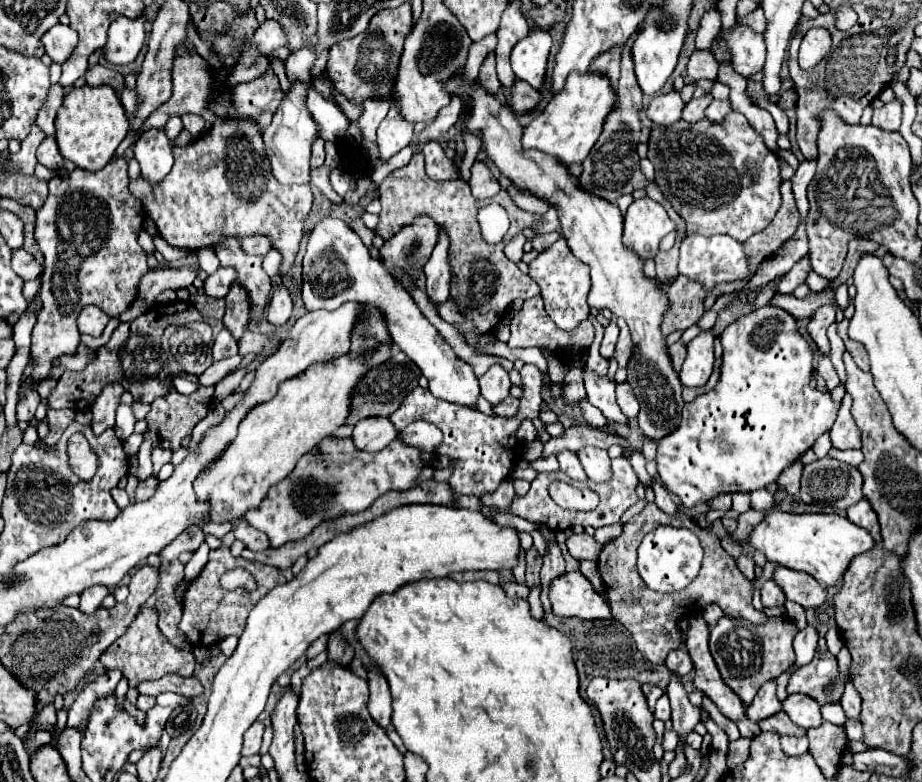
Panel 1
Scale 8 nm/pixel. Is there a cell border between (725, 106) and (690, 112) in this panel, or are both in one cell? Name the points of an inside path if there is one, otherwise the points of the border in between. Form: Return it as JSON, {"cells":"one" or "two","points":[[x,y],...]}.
{"cells":"two","points":[[705,118],[705,110],[709,107],[709,104],[711,104],[711,102],[714,100]]}

